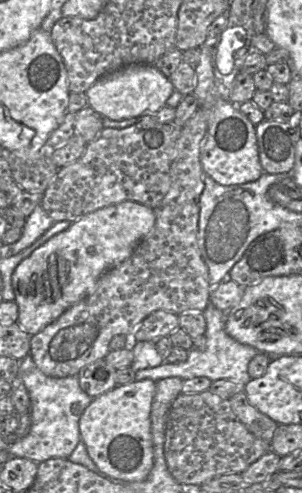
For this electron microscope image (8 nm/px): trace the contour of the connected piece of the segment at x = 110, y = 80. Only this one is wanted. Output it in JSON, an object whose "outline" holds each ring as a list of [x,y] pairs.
{"outline":[[[131,64],[97,80],[87,91],[88,106],[102,118],[120,121],[154,113],[165,106],[175,91],[170,79],[155,65]]]}

